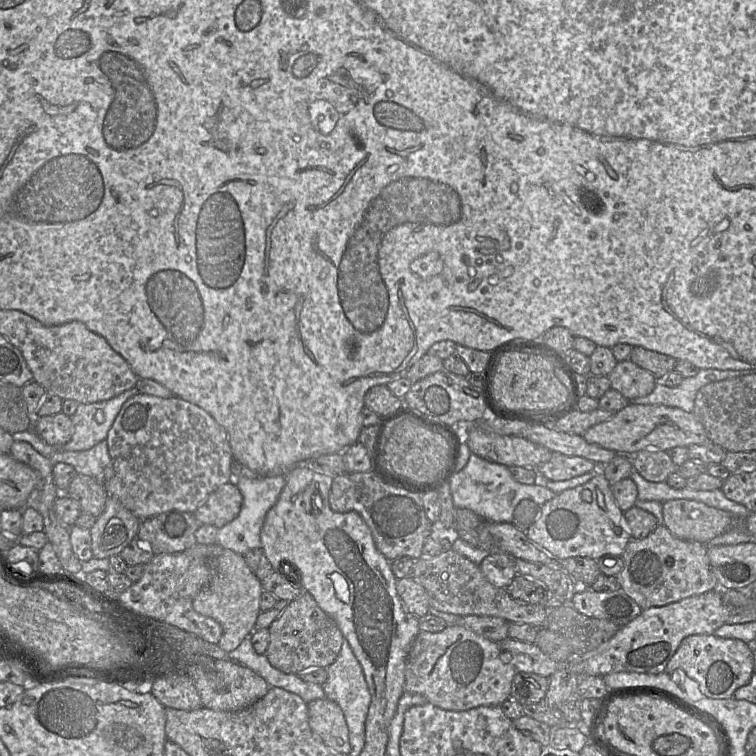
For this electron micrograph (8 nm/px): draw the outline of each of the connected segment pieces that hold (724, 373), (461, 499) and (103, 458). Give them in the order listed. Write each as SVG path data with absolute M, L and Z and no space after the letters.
M700 369L697 375L684 377L677 387L668 387L658 379L657 385L650 394L630 401L636 405L664 405L680 408L685 412L692 412L696 394L703 386L711 382L743 376L744 371L746 369Z
M471 454L465 467L452 476L449 485L456 508L469 509L482 519L495 523L513 523L514 510L524 499L543 506L556 496L545 486L536 483L524 485L517 482L511 475L509 467L490 462L475 454Z
M106 440L99 442L89 450L58 451L48 459L52 465L57 463L69 464L79 474L98 479L102 478L105 468L111 462Z

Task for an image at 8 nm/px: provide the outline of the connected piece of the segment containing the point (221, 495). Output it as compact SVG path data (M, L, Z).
M228 482L216 488L193 514L200 523L221 528L238 516L242 502L237 486Z

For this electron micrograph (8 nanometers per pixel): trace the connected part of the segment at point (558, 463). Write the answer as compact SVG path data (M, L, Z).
M553 452L551 459L536 468L540 478L552 481L569 480L592 471L596 463L583 457Z

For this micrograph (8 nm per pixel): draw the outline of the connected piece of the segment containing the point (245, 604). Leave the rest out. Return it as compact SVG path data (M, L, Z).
M222 548L222 552L221 554L213 559L211 561L211 578L210 578L210 581L208 583L208 585L206 587L204 587L196 596L195 598L193 599L193 609L198 612L199 614L203 615L203 616L206 616L206 617L209 617L209 618L212 618L214 619L215 621L217 621L221 626L222 626L222 629L223 629L223 633L222 633L222 636L218 642L218 646L224 650L225 652L231 652L233 651L234 649L236 649L240 643L247 637L249 637L251 635L251 633L255 630L255 623L256 623L256 620L257 620L257 617L259 615L259 613L261 612L260 610L260 597L261 597L261 594L263 592L263 588L262 588L262 584L261 584L261 581L252 573L252 571L250 570L250 568L247 566L244 558L242 555L239 555L239 554L236 554L235 552L233 552L232 550L230 549L226 549L226 548Z

